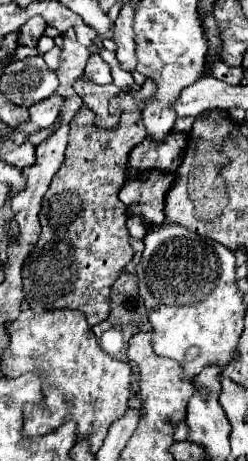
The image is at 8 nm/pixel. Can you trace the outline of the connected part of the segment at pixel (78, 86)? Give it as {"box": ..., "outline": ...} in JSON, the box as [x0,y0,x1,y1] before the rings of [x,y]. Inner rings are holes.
{"box":[74,77,122,129],"outline":[[[80,77],[74,83],[74,89],[82,97],[82,101],[96,113],[96,125],[106,127],[106,129],[116,127],[120,117],[108,113],[108,101],[122,91],[120,87],[116,87],[114,83],[98,85],[98,83],[92,83],[92,81],[86,81],[84,77]]]}

